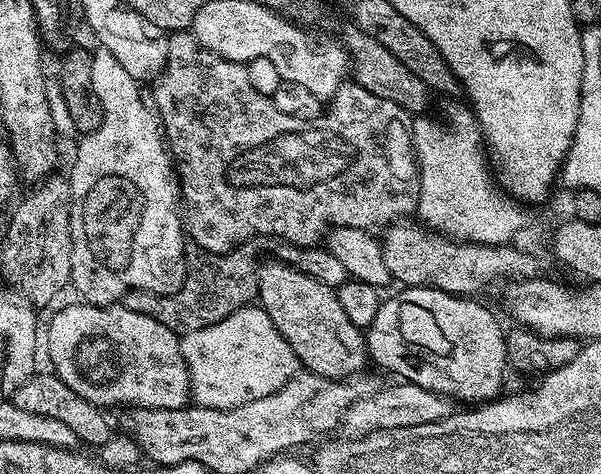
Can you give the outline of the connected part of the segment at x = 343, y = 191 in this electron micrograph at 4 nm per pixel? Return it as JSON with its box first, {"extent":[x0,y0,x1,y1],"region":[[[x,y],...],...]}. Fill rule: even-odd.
{"extent":[152,31,421,253],"region":[[[188,31],[172,33],[169,36],[169,49],[167,50],[166,64],[152,81],[153,100],[152,107],[159,117],[160,127],[163,129],[164,139],[172,155],[175,171],[179,181],[179,196],[183,201],[183,208],[191,215],[184,217],[183,224],[187,229],[187,236],[194,240],[196,247],[209,253],[226,253],[254,236],[270,236],[287,244],[294,244],[300,248],[312,248],[320,245],[326,239],[327,233],[332,228],[358,228],[367,233],[372,233],[373,228],[385,230],[398,221],[412,217],[417,211],[419,190],[421,189],[421,174],[417,170],[417,157],[413,155],[413,138],[410,125],[405,124],[407,113],[395,102],[387,98],[379,98],[379,94],[371,94],[356,82],[346,82],[328,101],[325,116],[318,118],[314,124],[306,126],[302,132],[277,132],[273,136],[273,124],[265,113],[267,97],[252,87],[251,76],[245,66],[224,60],[219,54],[202,48],[197,40]],[[241,88],[246,90],[241,96]]]}

